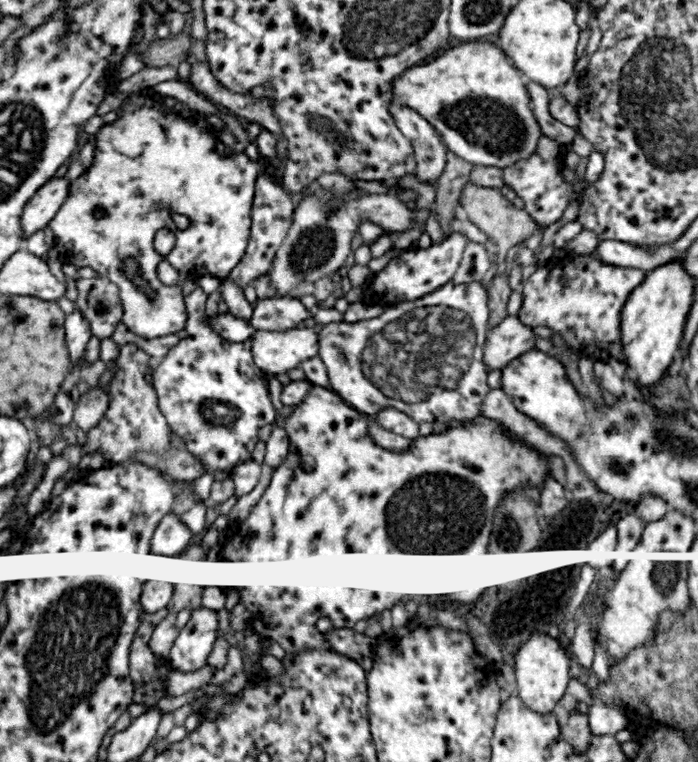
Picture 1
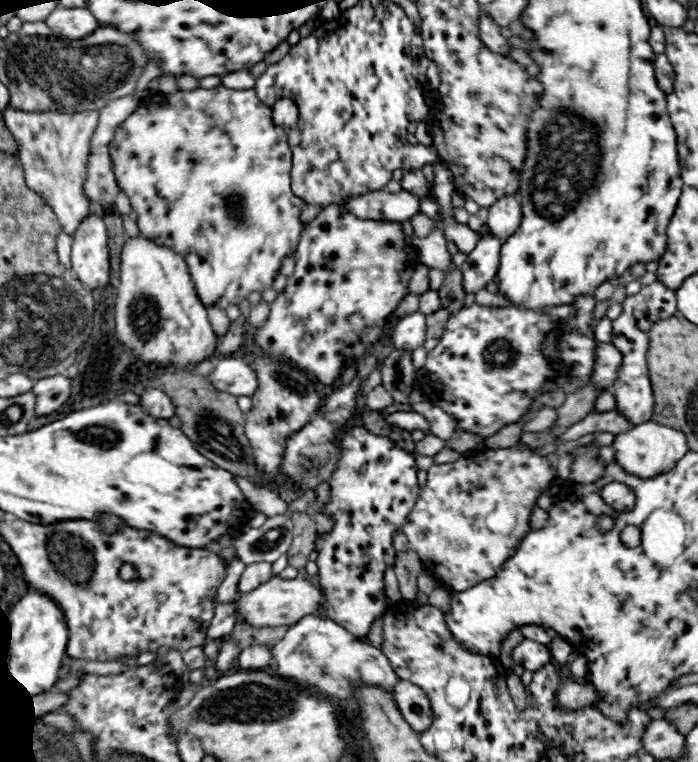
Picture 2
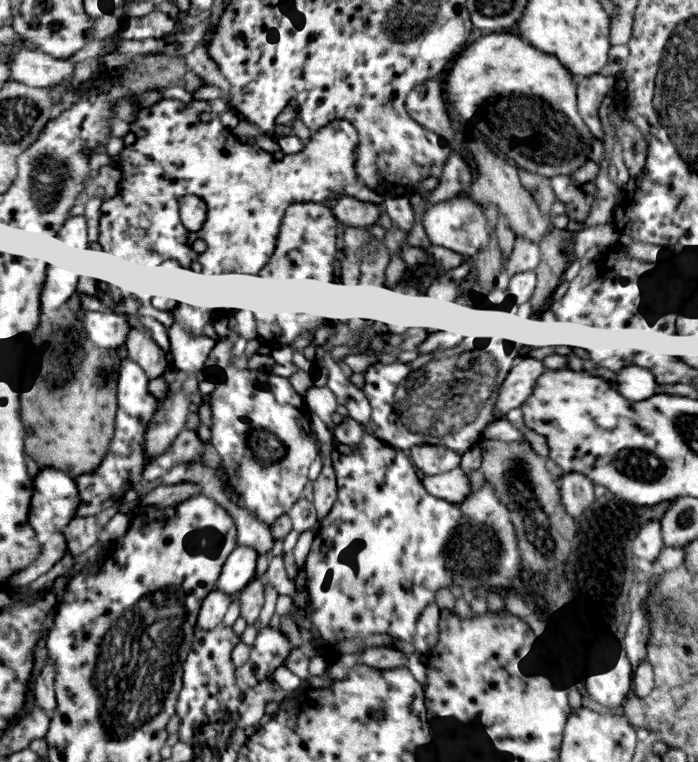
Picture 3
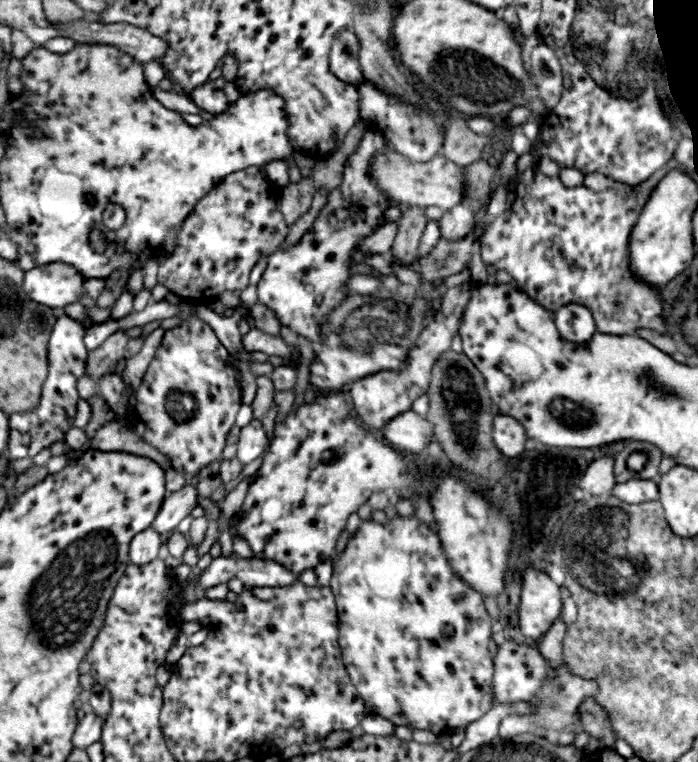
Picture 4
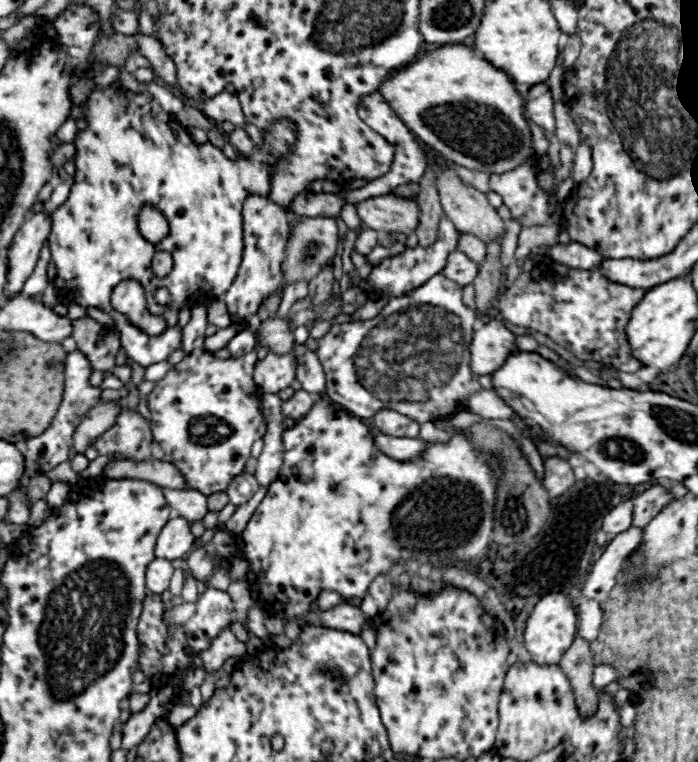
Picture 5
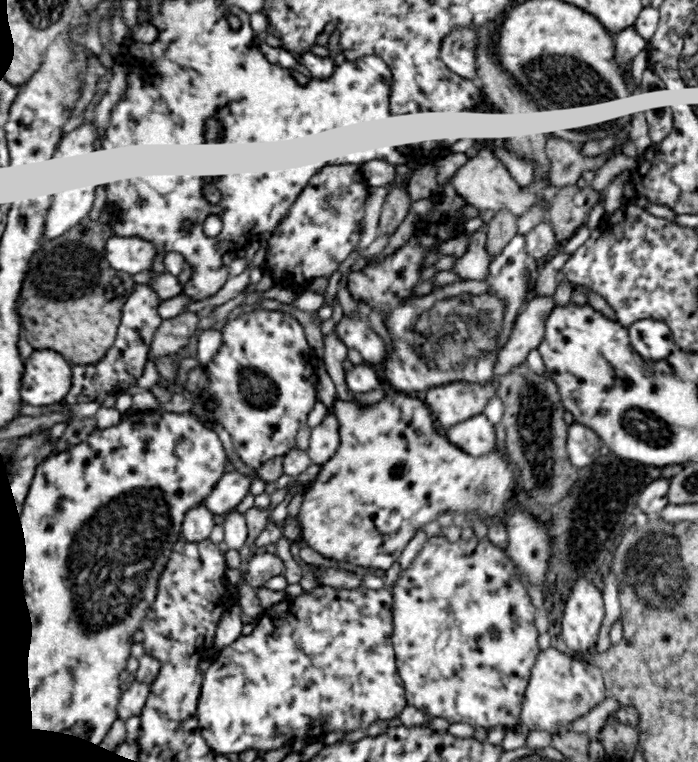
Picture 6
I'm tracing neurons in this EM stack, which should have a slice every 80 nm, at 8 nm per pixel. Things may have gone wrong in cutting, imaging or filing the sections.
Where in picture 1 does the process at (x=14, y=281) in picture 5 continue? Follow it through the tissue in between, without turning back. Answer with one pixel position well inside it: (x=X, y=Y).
(x=41, y=210)

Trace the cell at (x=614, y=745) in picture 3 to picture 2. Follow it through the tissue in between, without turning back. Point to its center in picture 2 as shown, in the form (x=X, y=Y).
(x=101, y=185)

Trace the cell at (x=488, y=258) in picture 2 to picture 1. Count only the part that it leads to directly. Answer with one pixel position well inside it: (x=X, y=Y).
(x=169, y=537)

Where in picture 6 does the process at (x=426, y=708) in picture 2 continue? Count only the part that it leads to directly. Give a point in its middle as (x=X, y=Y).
(x=458, y=50)

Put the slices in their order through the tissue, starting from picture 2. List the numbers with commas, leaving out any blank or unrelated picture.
2, 4, 6, 3, 5, 1

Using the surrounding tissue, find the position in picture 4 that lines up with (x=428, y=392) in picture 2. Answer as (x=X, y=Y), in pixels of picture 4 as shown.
(x=237, y=375)

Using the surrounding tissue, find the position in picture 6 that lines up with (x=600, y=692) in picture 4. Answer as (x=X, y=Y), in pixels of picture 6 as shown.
(x=631, y=722)

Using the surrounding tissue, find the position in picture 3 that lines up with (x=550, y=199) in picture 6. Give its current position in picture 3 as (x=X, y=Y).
(x=533, y=241)

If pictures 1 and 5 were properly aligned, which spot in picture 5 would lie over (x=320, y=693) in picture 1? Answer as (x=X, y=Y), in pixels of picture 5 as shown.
(x=330, y=679)

